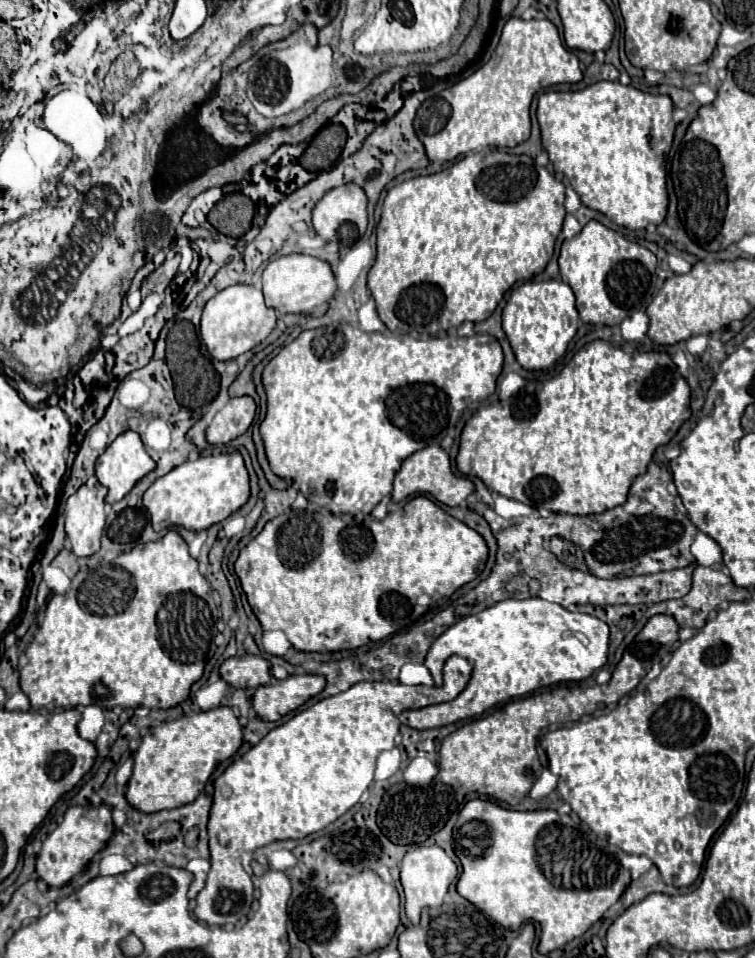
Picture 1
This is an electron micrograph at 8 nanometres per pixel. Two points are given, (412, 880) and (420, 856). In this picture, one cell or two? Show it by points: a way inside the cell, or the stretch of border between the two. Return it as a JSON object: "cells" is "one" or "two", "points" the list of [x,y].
{"cells":"one","points":[[421,868]]}

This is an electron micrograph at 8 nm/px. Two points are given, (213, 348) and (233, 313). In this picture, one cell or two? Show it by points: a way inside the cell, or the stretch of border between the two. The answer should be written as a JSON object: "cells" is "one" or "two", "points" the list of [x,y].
{"cells":"one","points":[[224,333]]}

